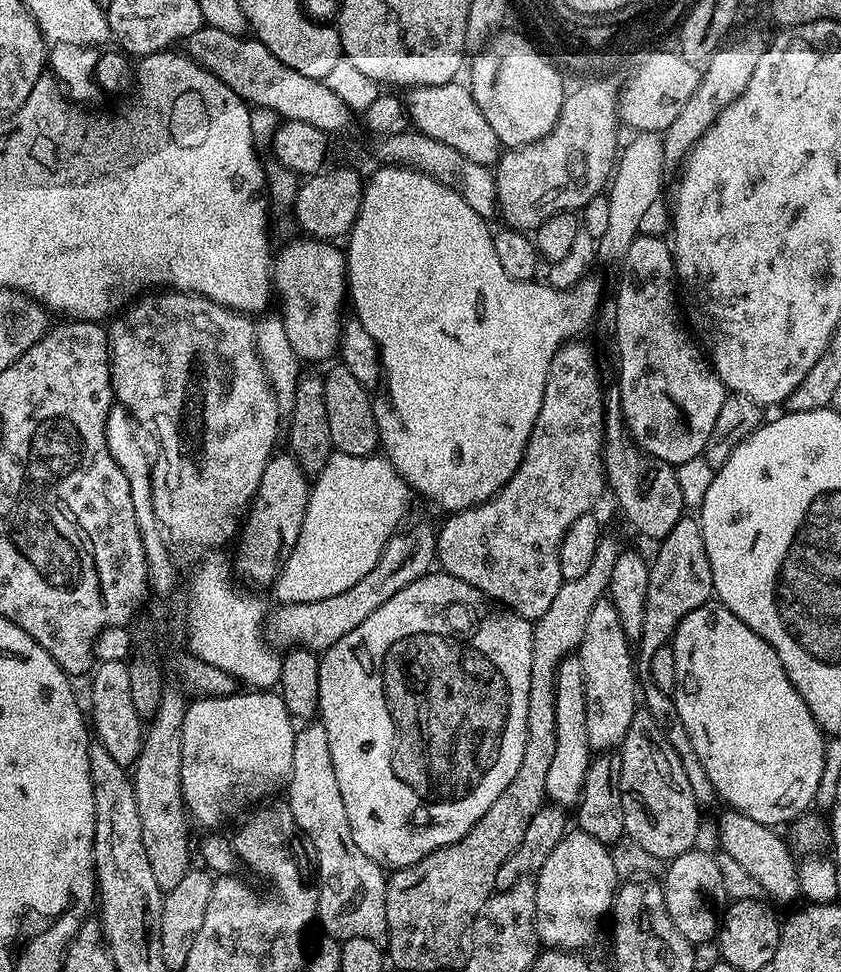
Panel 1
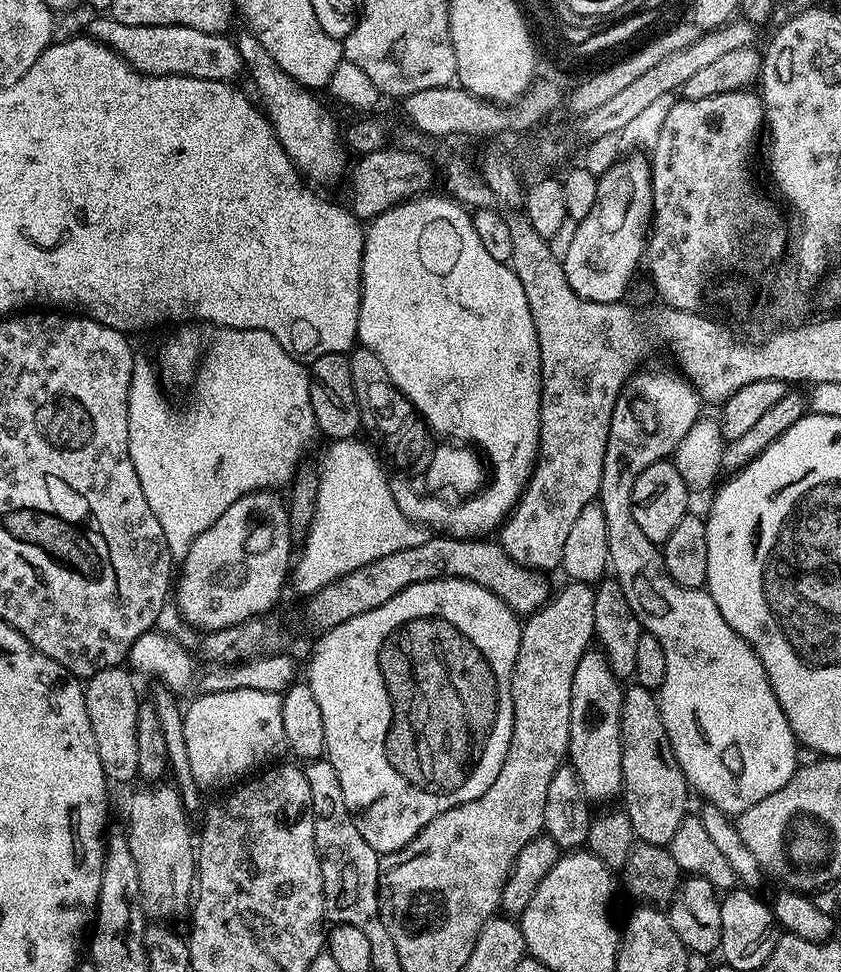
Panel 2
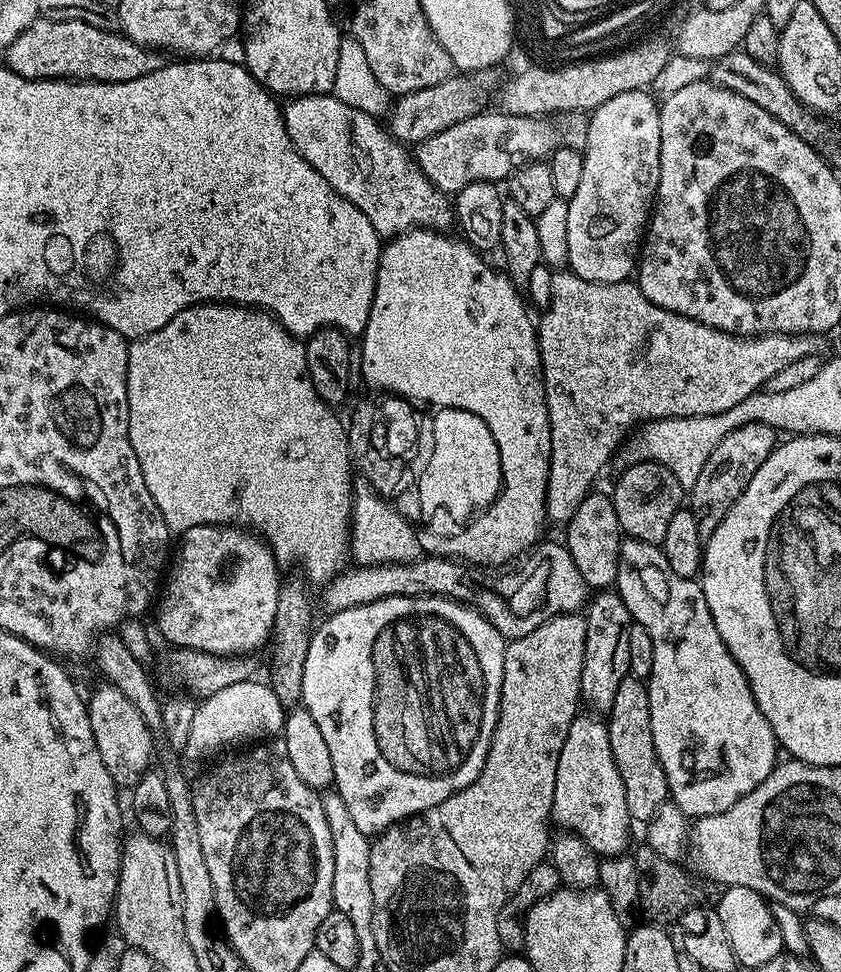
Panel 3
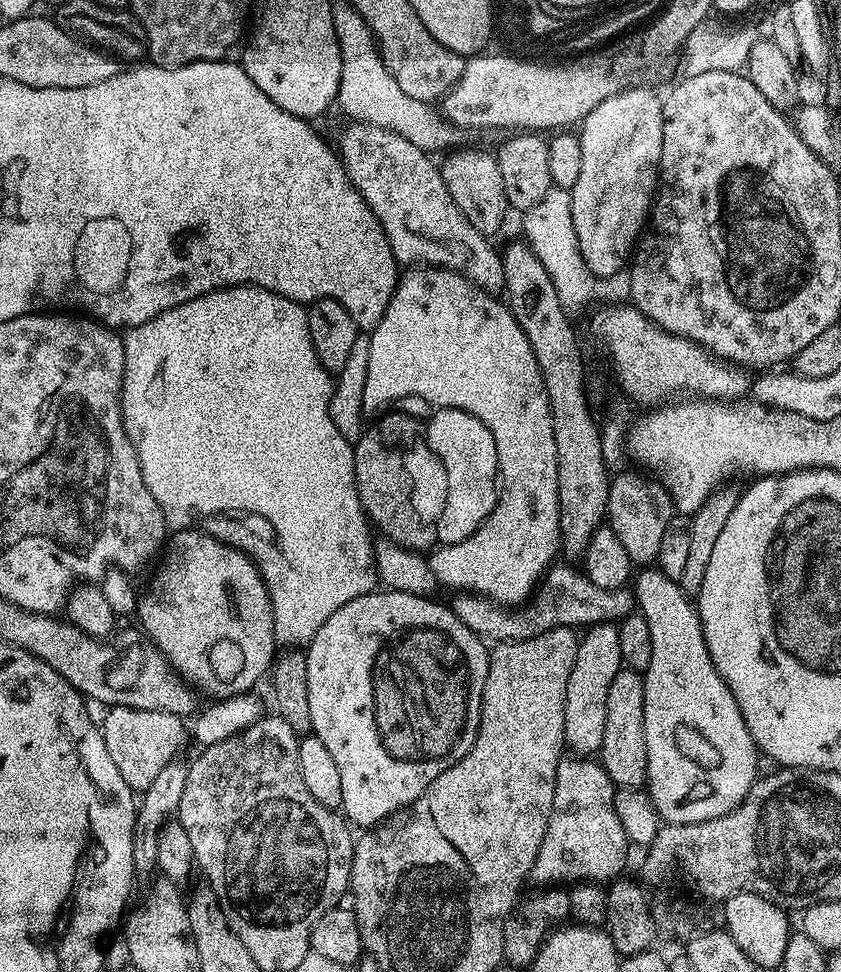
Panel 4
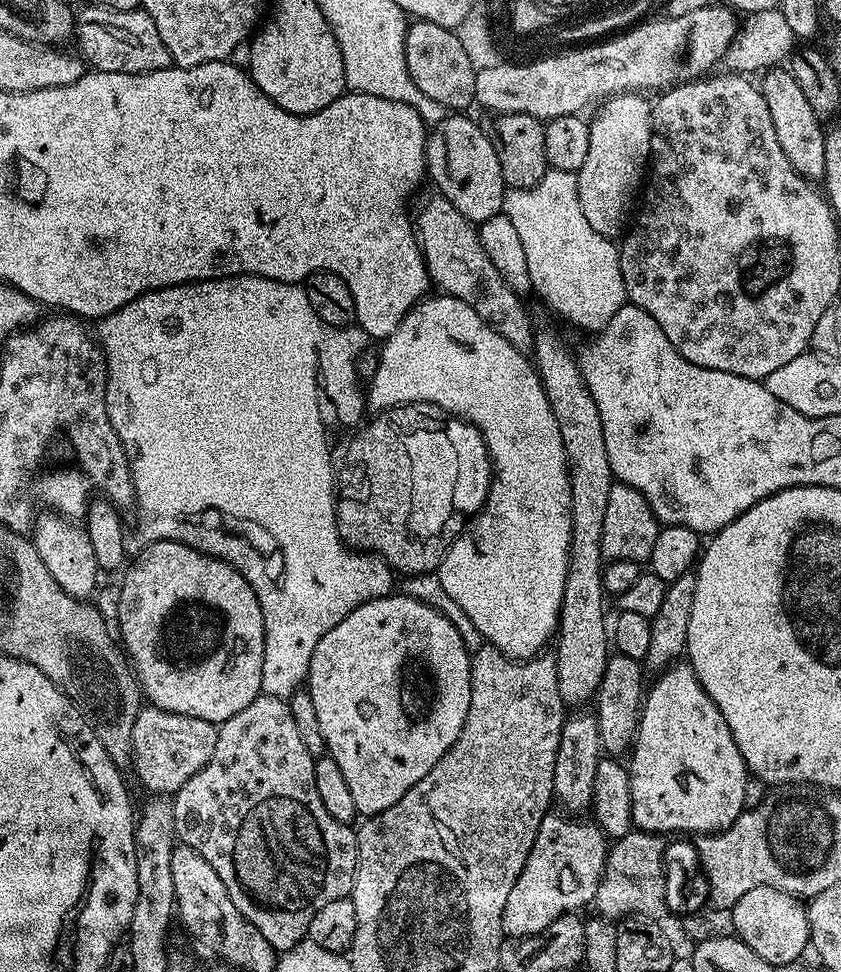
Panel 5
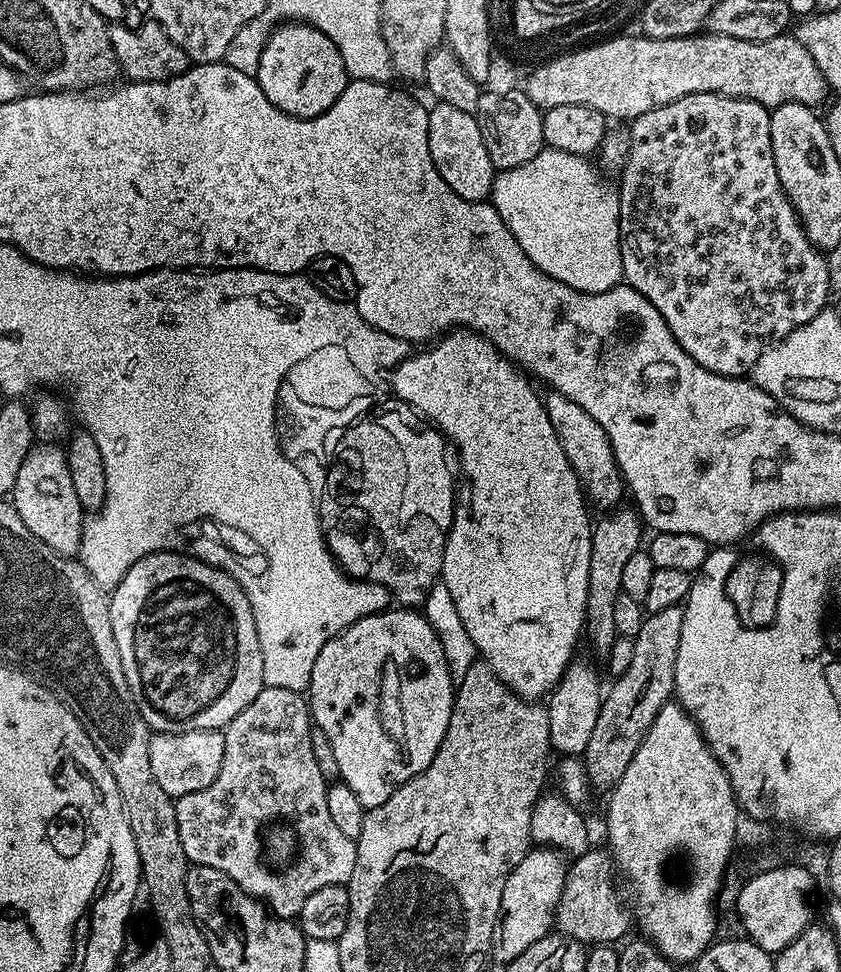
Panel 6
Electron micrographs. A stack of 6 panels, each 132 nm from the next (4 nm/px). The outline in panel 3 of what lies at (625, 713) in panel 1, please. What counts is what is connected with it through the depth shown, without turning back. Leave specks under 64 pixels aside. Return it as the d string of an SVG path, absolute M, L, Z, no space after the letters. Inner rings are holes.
M577 714L566 742L562 742L562 754L558 754L558 774L554 778L552 820L560 823L559 827L563 831L578 834L578 838L582 838L582 842L586 842L586 846L597 856L622 856L629 851L628 835L634 827L626 806L626 786L622 786L622 774L618 774L618 766L614 766L607 723L599 715L587 715Z

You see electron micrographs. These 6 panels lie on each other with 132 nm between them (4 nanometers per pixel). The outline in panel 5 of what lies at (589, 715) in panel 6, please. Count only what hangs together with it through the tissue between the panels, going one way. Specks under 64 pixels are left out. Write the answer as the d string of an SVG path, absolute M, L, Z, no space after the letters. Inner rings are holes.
M540 330L535 333L534 365L540 373L544 393L550 402L550 410L554 410L558 431L562 434L562 446L566 450L570 478L570 554L566 570L566 590L562 594L560 607L558 635L554 640L558 690L562 694L565 705L584 706L587 705L584 704L587 700L589 703L595 697L598 686L602 682L602 674L606 674L606 662L610 655L610 628L606 620L604 624L606 561L602 554L602 521L606 518L606 501L610 499L614 477L610 470L610 458L606 458L606 438L602 438L602 418L598 418L598 406L594 406L594 398L582 378L580 365L574 352L560 341L558 333Z

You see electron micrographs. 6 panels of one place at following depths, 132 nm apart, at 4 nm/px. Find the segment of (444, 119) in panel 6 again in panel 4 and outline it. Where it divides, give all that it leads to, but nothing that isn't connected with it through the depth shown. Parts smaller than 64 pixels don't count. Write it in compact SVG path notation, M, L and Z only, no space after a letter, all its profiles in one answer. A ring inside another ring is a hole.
M464 146L445 155L444 164L442 160L439 169L446 182L446 190L450 190L450 198L454 198L458 210L466 214L466 222L470 222L470 226L483 236L492 238L503 226L504 215L510 212L506 190L502 186L502 170L498 170L498 162L491 151L479 152L470 147Z

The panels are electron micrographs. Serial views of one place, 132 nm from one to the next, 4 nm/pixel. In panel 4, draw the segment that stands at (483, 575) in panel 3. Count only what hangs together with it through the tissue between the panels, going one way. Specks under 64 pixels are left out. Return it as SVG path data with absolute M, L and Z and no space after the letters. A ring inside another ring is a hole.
M556 562L544 573L541 581L536 586L535 592L530 599L515 608L512 606L497 606L489 601L486 596L479 596L477 592L457 591L456 596L450 601L452 613L469 628L474 635L483 638L488 642L503 642L505 640L529 640L538 634L546 634L546 630L555 628L571 628L573 630L584 630L593 624L611 624L625 620L627 616L637 611L635 591L625 586L618 590L602 590L594 586L579 567L568 562Z

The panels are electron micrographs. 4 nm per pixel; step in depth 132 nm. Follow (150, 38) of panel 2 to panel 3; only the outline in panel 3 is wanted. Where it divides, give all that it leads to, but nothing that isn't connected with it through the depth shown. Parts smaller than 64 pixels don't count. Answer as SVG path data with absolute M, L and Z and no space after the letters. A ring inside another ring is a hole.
M43 18L10 42L6 59L7 68L27 80L101 80L107 84L142 78L166 63L157 49L143 48L120 32L107 32L77 20Z

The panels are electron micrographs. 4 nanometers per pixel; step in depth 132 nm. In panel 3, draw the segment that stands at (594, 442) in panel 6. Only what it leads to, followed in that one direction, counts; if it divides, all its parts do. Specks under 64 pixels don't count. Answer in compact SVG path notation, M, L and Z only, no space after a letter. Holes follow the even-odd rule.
M297 96L283 105L284 125L294 142L294 146L326 178L326 182L342 198L354 202L366 218L370 218L370 226L381 238L391 238L401 232L411 232L413 228L431 228L448 230L454 224L454 204L445 193L439 192L417 168L415 159L409 149L391 135L388 128L377 117L366 114L362 110L354 110L354 106L346 106L337 96Z

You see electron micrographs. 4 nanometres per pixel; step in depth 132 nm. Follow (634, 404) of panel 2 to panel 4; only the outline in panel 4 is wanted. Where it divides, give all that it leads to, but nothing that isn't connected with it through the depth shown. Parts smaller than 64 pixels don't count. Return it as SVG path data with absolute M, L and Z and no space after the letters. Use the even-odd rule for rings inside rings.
M655 566L645 567L643 570L635 573L634 591L639 615L644 616L646 622L650 626L650 650L652 651L650 654L650 666L645 668L642 673L644 677L646 770L648 771L648 782L646 785L647 794L649 798L651 798L652 804L655 806L656 812L660 815L661 821L663 821L664 824L689 824L690 822L706 822L710 818L722 818L722 814L734 810L741 804L746 798L746 794L752 788L752 785L755 784L758 779L758 773L756 773L756 756L758 757L756 743L750 734L750 730L746 726L746 722L742 718L742 710L738 710L738 702L734 698L730 686L726 686L726 682L718 674L718 670L710 658L697 605L693 603L683 590L681 590L677 581L666 578L666 574L662 574L660 569Z

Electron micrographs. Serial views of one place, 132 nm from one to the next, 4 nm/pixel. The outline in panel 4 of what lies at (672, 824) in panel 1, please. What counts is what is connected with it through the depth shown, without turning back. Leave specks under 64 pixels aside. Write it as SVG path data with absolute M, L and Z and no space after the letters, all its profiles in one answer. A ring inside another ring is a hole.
M621 667L618 674L614 674L614 682L610 682L606 694L606 734L602 734L602 746L598 753L598 763L606 770L606 774L621 788L643 789L648 782L646 770L646 730L644 729L644 677L633 668Z

